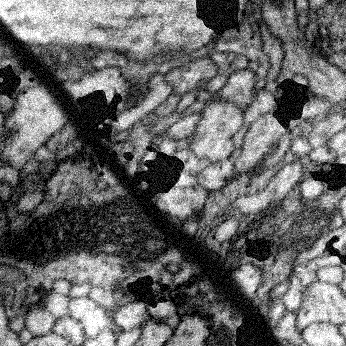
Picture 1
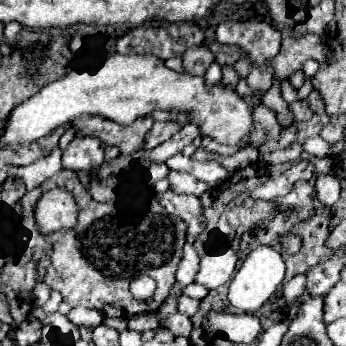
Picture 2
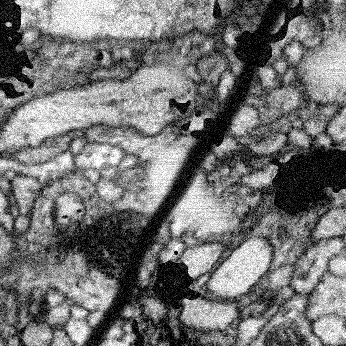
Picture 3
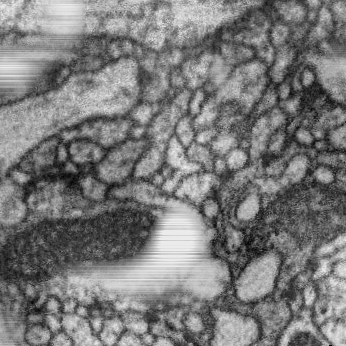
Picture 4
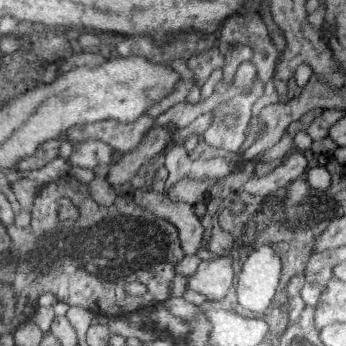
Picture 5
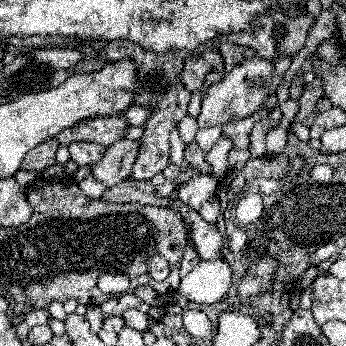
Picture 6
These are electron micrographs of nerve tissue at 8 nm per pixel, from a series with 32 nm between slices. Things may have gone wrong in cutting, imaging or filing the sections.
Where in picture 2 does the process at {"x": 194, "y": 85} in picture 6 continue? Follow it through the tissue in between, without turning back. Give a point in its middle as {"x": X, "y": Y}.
{"x": 196, "y": 61}

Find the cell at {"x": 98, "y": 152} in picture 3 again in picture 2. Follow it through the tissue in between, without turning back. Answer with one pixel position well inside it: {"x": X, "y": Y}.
{"x": 85, "y": 154}

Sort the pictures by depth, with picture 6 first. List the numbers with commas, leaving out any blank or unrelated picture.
6, 4, 1, 5, 3, 2

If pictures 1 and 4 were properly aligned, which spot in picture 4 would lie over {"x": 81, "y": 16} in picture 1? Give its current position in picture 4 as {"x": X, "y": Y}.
{"x": 96, "y": 5}

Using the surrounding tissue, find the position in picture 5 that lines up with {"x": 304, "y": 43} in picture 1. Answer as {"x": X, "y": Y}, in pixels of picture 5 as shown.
{"x": 312, "y": 33}

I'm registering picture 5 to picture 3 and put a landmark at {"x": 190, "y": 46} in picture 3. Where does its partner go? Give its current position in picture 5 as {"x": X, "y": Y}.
{"x": 183, "y": 40}

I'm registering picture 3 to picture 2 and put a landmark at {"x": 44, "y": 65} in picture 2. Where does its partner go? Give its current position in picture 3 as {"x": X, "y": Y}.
{"x": 63, "y": 70}

